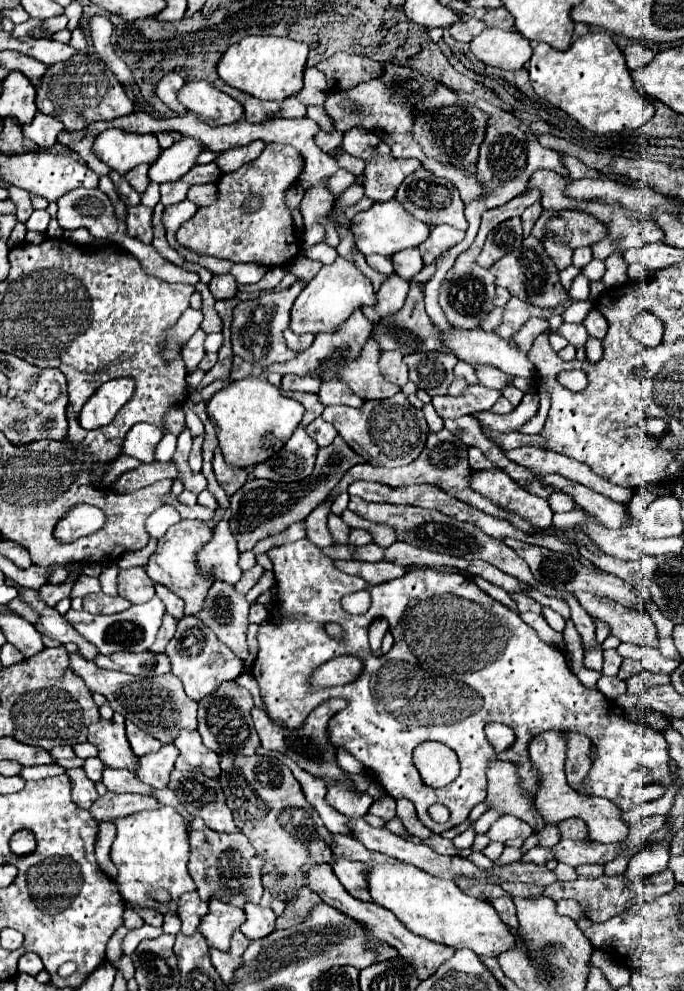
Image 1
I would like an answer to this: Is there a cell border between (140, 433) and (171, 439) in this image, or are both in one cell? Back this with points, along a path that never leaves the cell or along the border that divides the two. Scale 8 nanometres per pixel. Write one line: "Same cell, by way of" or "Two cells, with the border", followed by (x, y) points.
Two cells, with the border (156, 459), (155, 450), (157, 449), (159, 442), (161, 442), (161, 440), (163, 439), (165, 430)

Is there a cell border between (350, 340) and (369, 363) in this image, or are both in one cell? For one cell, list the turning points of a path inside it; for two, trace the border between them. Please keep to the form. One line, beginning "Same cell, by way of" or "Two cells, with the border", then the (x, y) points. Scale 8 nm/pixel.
Two cells, with the border (339, 380), (342, 371), (351, 362), (359, 359), (363, 346), (372, 337)

